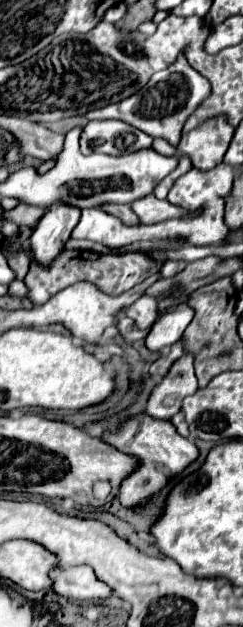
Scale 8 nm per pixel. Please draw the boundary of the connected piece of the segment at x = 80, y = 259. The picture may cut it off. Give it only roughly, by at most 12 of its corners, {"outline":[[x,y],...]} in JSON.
{"outline":[[64,251],[50,271],[30,267],[34,305],[78,281],[122,295],[164,261],[144,251]]}

